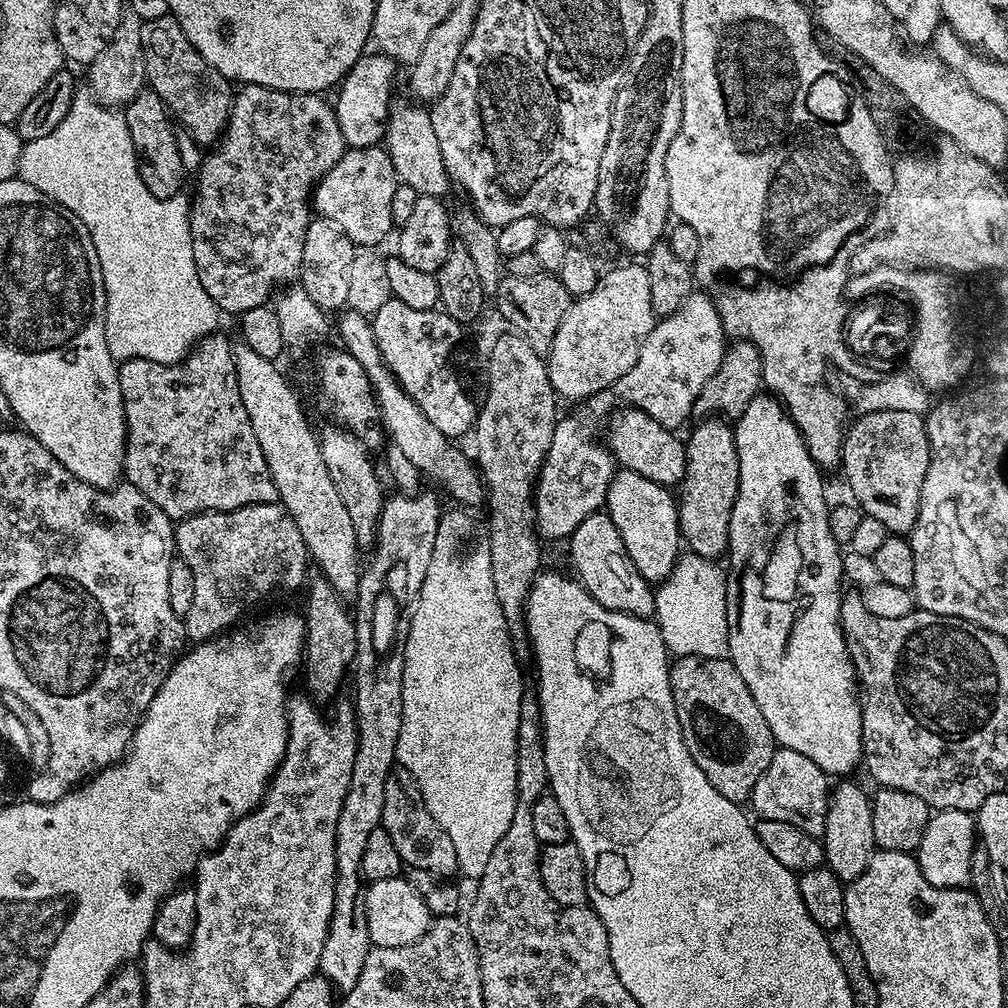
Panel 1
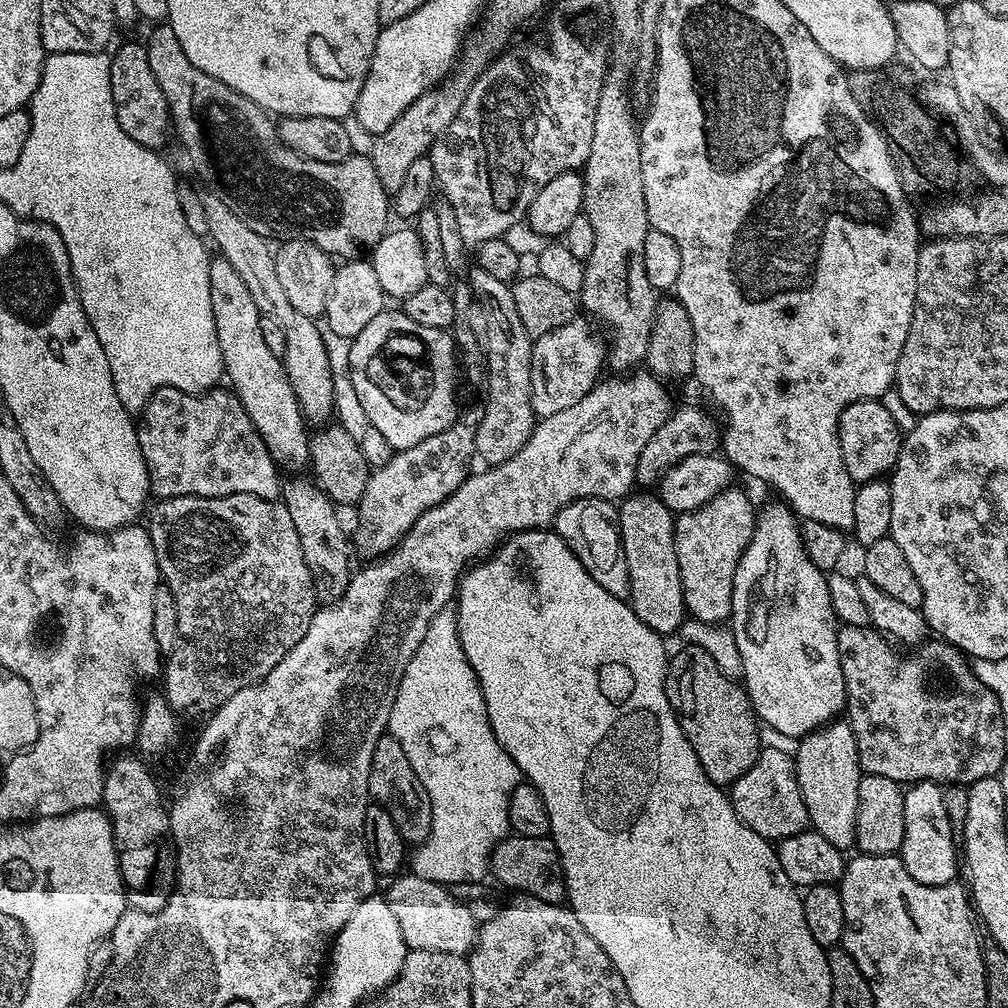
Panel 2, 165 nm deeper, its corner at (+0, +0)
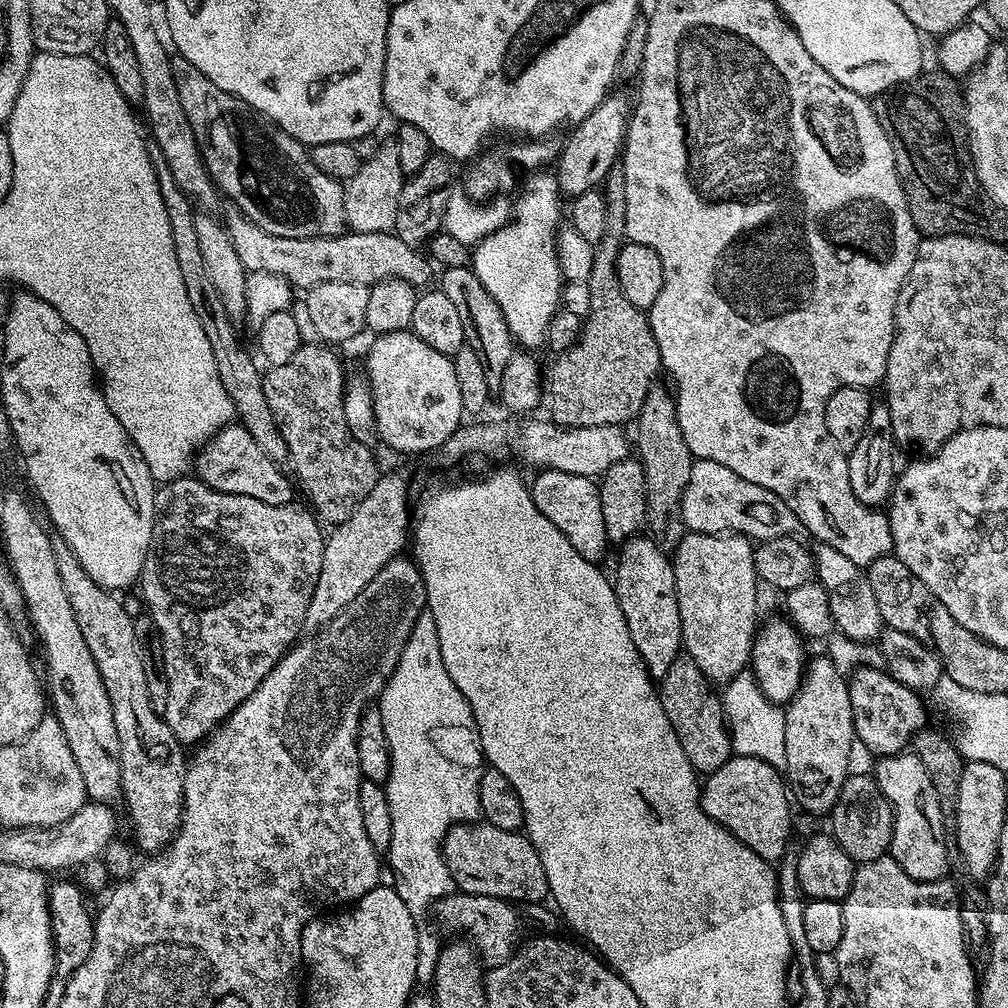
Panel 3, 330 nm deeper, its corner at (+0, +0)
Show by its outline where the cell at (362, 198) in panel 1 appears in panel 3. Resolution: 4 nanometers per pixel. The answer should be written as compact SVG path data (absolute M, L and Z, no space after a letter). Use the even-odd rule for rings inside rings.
M179 54L173 55L172 66L174 83L178 88L179 101L182 102L182 110L186 110L186 118L190 122L190 126L196 135L196 143L200 146L200 153L204 159L204 164L211 174L213 182L221 193L224 192L229 196L231 203L239 208L240 212L246 218L250 218L250 222L254 222L258 226L262 226L262 230L270 230L270 234L278 234L278 238L318 238L319 236L343 236L346 231L344 219L346 218L346 206L344 205L344 184L339 179L330 174L322 174L322 170L318 170L318 166L314 166L309 149L298 143L294 138L290 138L290 134L286 134L270 120L265 120L260 113L245 102L239 100L234 94L230 94L226 90L218 90L218 86L214 86L214 82L210 82L210 78L206 78L206 74L202 74L202 70L195 68L190 62L186 62L186 58Z

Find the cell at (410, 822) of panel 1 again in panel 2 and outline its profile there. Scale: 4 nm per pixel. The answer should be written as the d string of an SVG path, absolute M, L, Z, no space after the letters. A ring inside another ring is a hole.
M390 734L378 738L378 746L374 746L374 758L370 762L368 795L379 807L386 810L386 814L390 814L390 818L394 818L394 826L398 826L398 834L402 834L405 845L418 845L430 834L430 798L422 782L418 782L418 774L414 774L410 758L406 758L406 750L402 750L398 738Z

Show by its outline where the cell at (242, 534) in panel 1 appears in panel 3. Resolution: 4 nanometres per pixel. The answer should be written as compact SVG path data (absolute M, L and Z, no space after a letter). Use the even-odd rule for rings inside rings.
M185 474L169 484L161 484L156 490L156 521L152 527L152 541L146 554L144 568L140 571L138 588L144 591L142 604L151 616L160 641L160 651L164 654L164 681L168 683L168 697L162 713L164 721L174 730L181 746L199 745L208 739L242 701L250 698L254 690L270 674L270 670L284 657L284 653L297 643L308 616L310 598L314 598L314 586L318 586L318 574L322 570L322 554L326 539L321 521L307 507L299 508L293 502L282 506L270 506L258 502L258 498L246 498L246 494L226 494L204 484L195 475Z

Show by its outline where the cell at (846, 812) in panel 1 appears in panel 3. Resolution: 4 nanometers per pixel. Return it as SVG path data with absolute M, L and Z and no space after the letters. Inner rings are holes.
M819 654L807 661L804 669L804 680L800 688L788 701L784 708L786 718L786 762L783 771L786 773L786 783L794 797L808 812L831 813L834 802L850 775L848 755L852 752L856 727L852 725L852 707L850 706L850 690L846 676L838 672L831 659L825 654Z

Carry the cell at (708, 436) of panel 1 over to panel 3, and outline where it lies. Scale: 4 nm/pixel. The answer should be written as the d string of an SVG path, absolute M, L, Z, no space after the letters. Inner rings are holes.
M685 531L684 537L674 550L671 562L678 598L678 614L682 622L680 643L683 651L713 685L728 684L730 678L734 678L749 667L752 659L752 642L758 635L758 619L756 620L758 577L754 566L753 541L746 536L739 536L736 532L706 534Z

